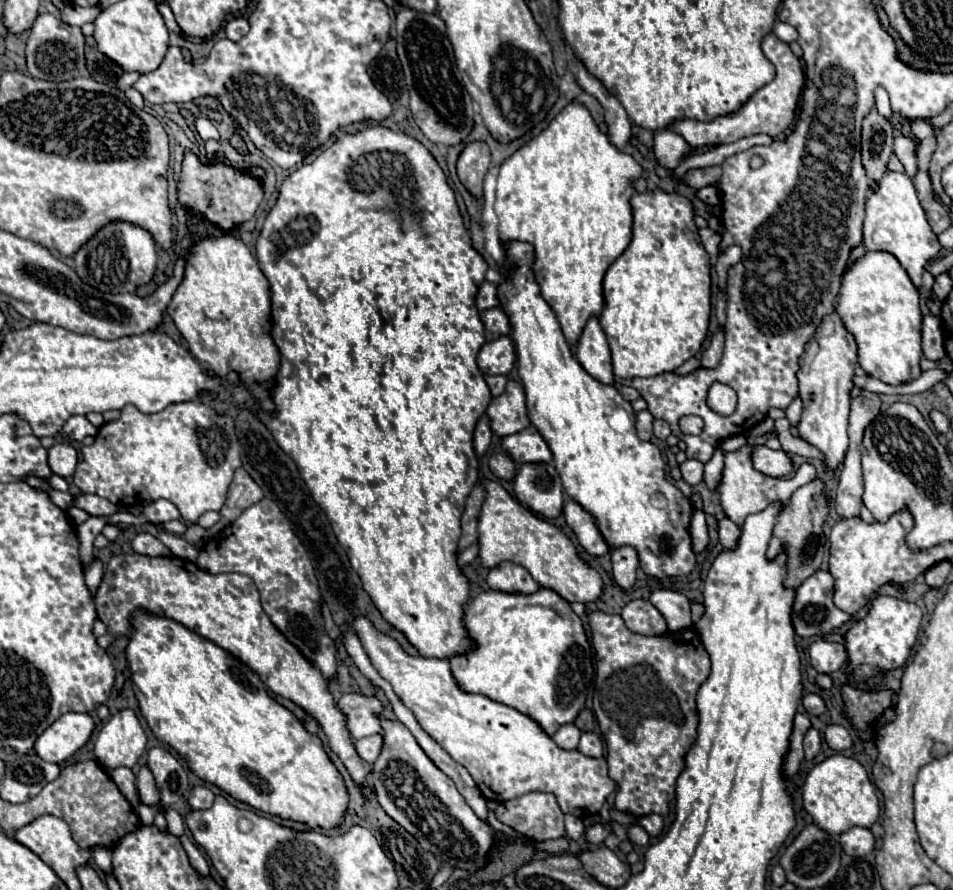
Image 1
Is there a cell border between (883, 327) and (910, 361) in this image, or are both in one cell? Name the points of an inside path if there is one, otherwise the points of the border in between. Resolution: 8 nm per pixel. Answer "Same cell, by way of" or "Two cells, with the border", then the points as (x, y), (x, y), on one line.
Same cell, by way of (898, 345)

